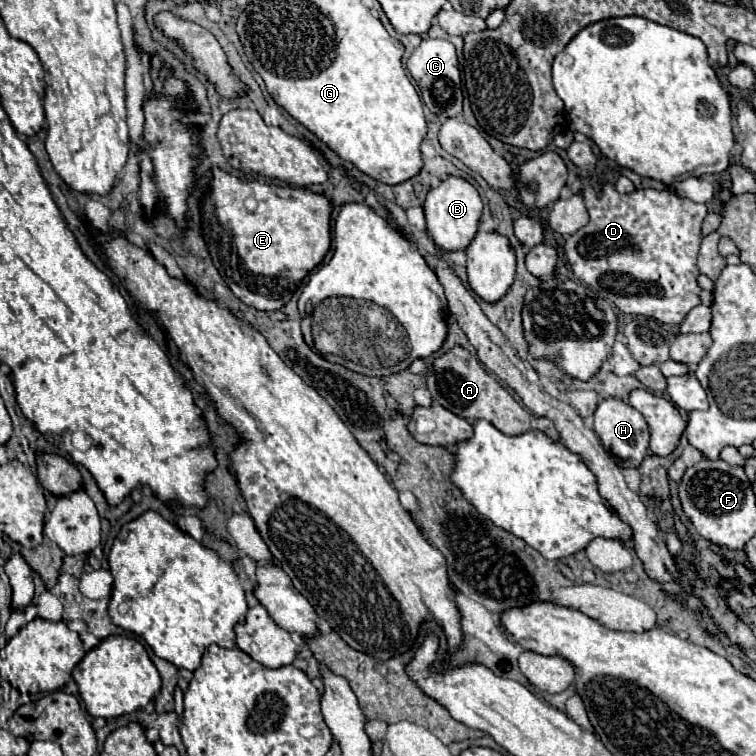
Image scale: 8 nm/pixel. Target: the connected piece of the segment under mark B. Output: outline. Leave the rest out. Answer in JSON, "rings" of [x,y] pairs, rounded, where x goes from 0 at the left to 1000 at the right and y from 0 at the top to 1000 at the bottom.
{"rings":[[[594,233],[578,249],[567,251],[560,278],[565,288],[565,307],[578,323],[578,328],[583,328],[586,333],[604,333],[604,331],[615,331],[623,323],[626,312],[631,310],[639,267],[634,254],[618,238]]]}

